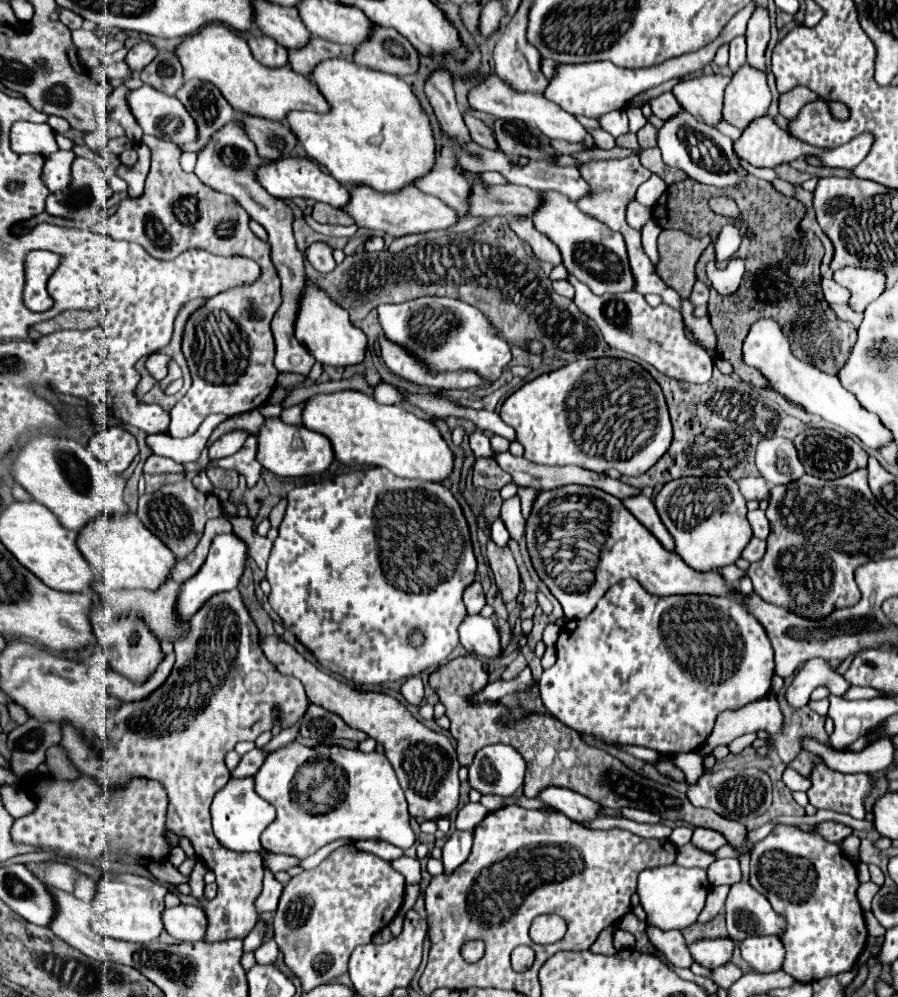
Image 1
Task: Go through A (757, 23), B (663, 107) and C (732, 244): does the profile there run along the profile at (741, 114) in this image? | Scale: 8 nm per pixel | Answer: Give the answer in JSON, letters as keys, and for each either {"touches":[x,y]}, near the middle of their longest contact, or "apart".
{"A":{"touches":[755,67]},"B":"apart","C":"apart"}

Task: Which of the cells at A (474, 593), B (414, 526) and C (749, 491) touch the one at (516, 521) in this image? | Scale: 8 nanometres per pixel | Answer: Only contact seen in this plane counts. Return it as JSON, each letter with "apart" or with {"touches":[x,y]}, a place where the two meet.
{"A":"apart","B":"apart","C":"apart"}

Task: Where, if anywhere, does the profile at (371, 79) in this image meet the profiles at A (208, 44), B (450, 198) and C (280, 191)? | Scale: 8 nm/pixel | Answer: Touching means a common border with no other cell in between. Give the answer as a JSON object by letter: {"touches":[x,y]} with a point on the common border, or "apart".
{"A":{"touches":[310,110]},"B":{"touches":[427,171]},"C":{"touches":[326,171]}}

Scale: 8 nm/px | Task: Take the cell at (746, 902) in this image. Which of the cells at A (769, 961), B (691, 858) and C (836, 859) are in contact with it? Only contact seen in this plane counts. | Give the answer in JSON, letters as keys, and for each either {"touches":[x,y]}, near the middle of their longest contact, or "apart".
{"A":{"touches":[760,935]},"B":"apart","C":{"touches":[770,905]}}

